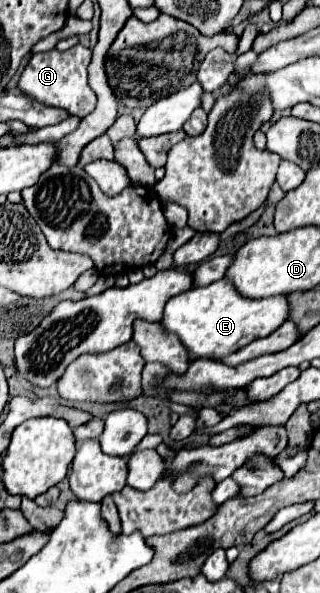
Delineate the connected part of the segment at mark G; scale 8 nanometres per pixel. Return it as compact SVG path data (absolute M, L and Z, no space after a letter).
M80 43L70 47L68 51L52 49L46 53L34 53L20 75L18 89L38 103L62 107L70 111L72 115L86 117L96 107L96 95L92 93L92 87L88 85L88 73L86 73L90 57L92 57L92 51Z

